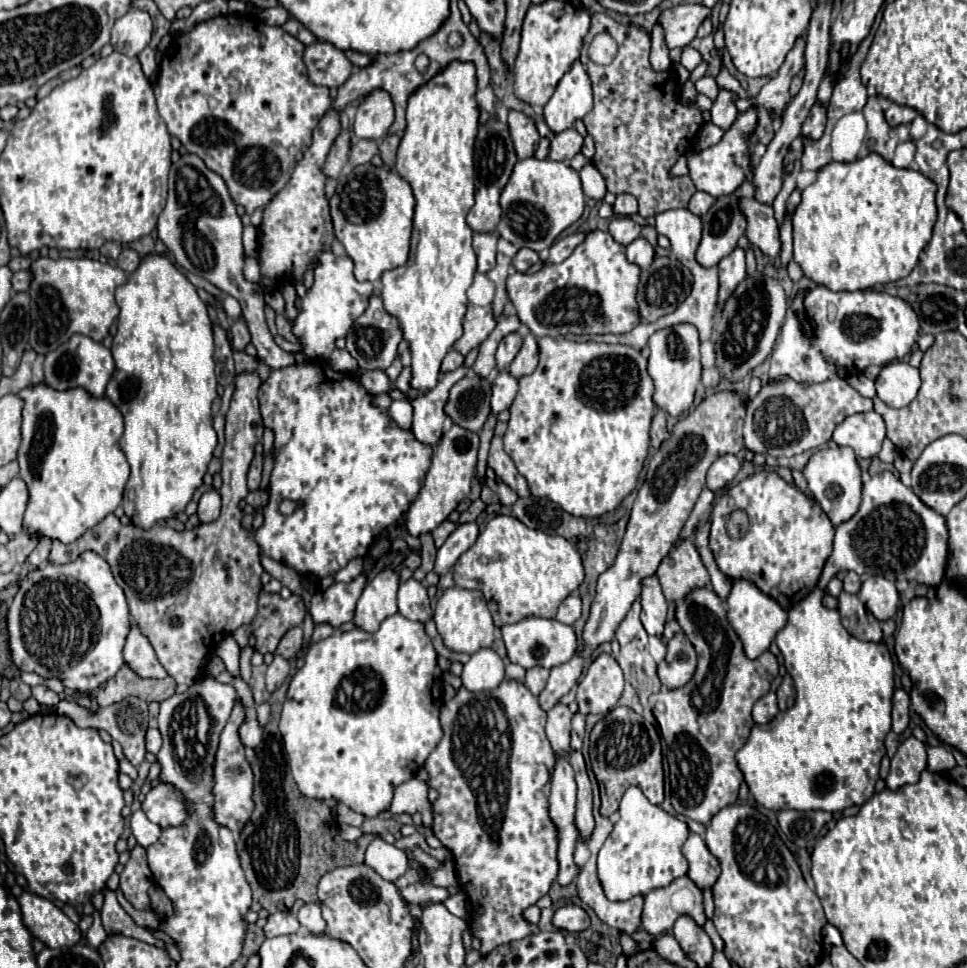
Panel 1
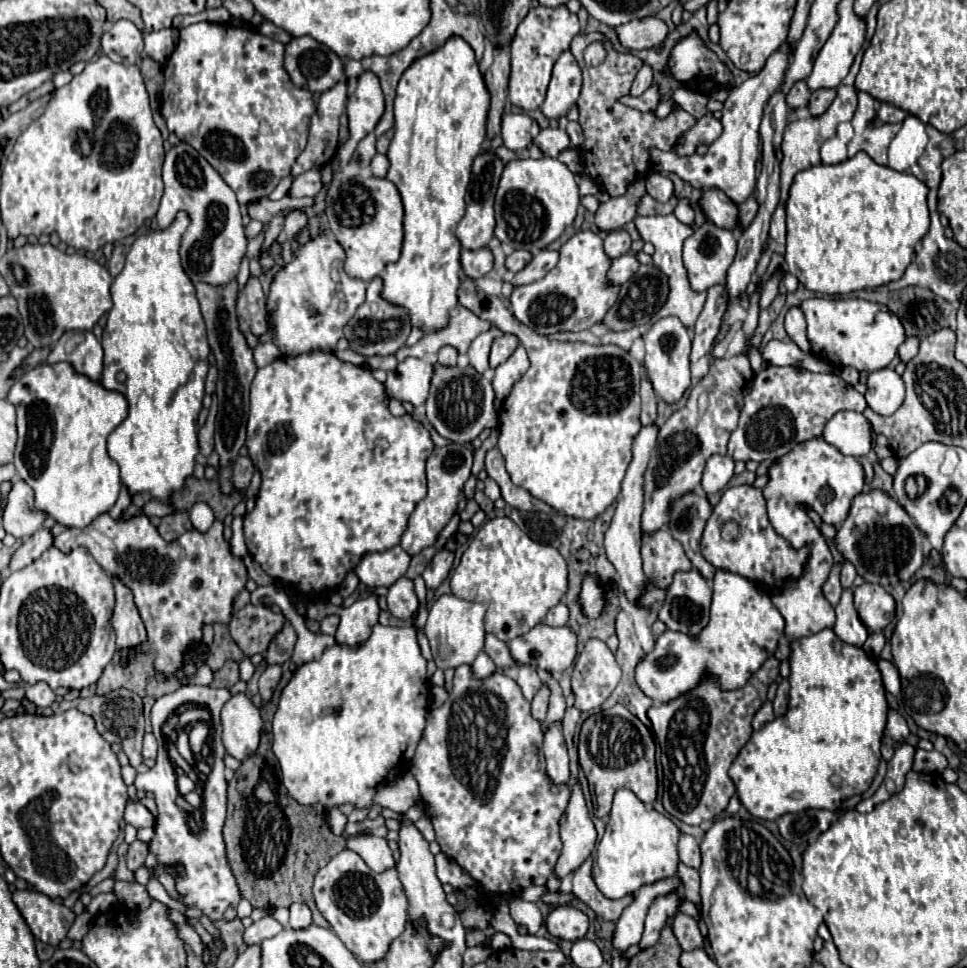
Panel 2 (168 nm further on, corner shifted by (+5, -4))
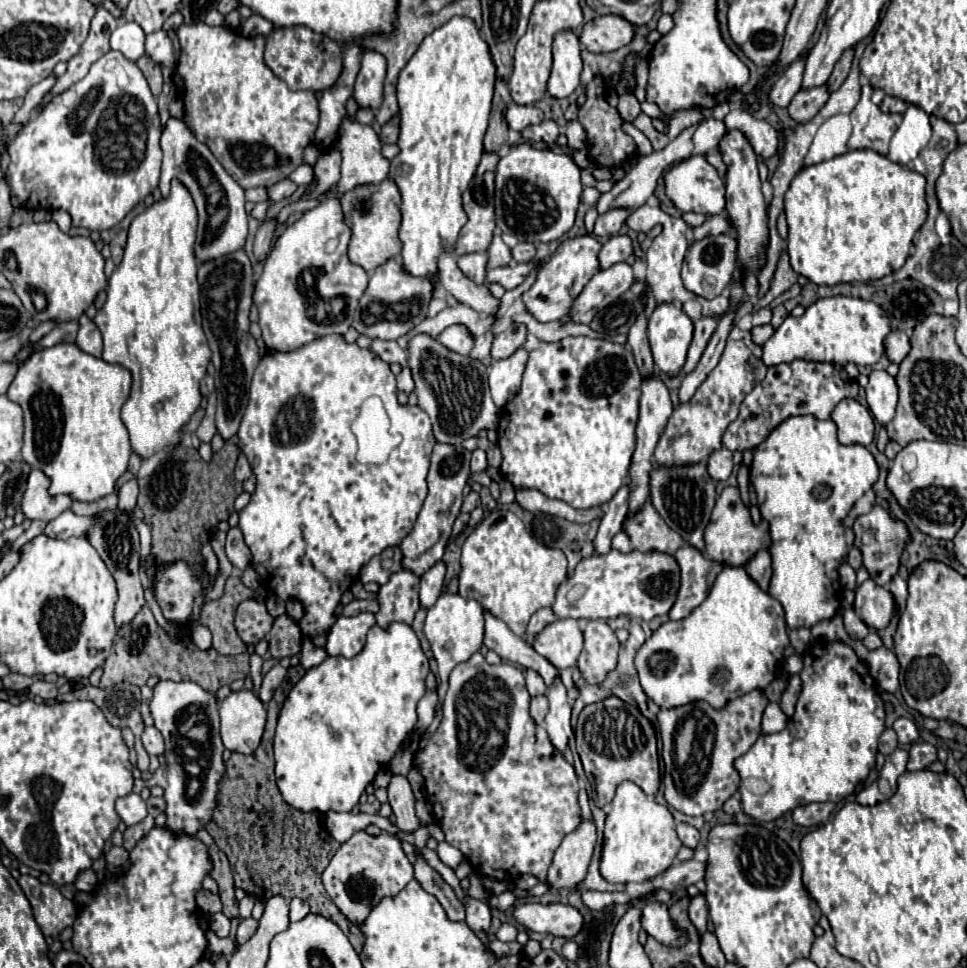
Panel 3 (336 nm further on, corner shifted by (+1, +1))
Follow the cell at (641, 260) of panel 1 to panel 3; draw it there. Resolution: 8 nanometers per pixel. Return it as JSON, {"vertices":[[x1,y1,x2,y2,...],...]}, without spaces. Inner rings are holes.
{"vertices":[[617,263,605,271,599,271,579,293,569,309,567,321,589,323,597,311,613,303,621,293,633,285,633,269,627,263]]}

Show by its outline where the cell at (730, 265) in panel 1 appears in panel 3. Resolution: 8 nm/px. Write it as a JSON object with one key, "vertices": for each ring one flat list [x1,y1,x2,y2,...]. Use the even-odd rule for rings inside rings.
{"vertices":[[703,317,699,321,695,321,695,333,693,333,693,341,687,353,687,361,683,365,685,373,691,373,695,369,695,365,699,363,699,357,703,353,703,349,707,347,707,341,711,339,713,331,717,327,717,321,713,317]]}

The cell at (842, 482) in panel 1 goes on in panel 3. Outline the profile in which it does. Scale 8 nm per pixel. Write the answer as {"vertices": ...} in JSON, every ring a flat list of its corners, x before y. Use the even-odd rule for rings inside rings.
{"vertices":[[813,415,787,417,769,433,763,443,755,447,749,481,753,485,755,479,753,489,757,493,757,505,763,519,769,523,771,533,769,553,773,559,773,577,769,585,769,595,783,605,789,629,811,629,815,623,831,619,839,611,839,567,841,563,845,563,847,553,853,547,853,530,845,527,842,521,855,505,855,501,873,487,877,477,879,469,871,451,859,443,841,445,837,441,837,425,831,419,821,421]]}

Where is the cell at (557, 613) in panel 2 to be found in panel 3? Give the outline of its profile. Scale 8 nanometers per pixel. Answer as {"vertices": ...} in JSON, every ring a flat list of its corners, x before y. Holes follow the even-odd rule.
{"vertices":[[545,607,545,609,539,609,533,617,531,617,531,621,529,621,529,625,527,625,527,643,533,643,533,639,549,625,549,623,553,623,557,617,555,617,555,613,553,613,553,609,551,607]]}

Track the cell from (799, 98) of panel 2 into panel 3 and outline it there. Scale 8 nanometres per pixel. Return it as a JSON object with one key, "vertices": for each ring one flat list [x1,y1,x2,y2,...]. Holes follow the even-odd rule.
{"vertices":[[827,85,801,89,793,97,793,101,791,101,791,105,787,109,789,109,791,119,795,119,797,123,807,123,807,121,811,121,819,113,819,109,827,103,827,99,829,99]]}

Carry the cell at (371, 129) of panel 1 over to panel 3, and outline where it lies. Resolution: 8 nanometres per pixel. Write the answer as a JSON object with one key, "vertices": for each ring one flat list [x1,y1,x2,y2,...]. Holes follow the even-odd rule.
{"vertices":[[367,49,361,59,361,71,355,81,353,97,357,99,359,107,371,105,373,109,379,109,383,101,383,79,385,79,387,61,381,53]]}

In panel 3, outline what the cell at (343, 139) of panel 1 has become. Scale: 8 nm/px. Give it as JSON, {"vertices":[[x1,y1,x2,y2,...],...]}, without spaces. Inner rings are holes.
{"vertices":[[283,179,283,181,267,187,267,195,269,195,269,201,271,203,277,203,277,201,287,199,289,195,293,195,295,189,297,189,297,185,291,179]]}

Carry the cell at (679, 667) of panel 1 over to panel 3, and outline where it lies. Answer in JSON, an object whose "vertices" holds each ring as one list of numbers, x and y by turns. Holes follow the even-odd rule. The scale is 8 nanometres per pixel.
{"vertices":[[725,565,707,599,689,617,665,621,641,645,635,667,645,695,661,709,693,701,707,701,711,707,723,709,731,699,753,689,765,691,777,677,778,661,781,667,787,645,787,625,779,601,761,591,743,567]]}

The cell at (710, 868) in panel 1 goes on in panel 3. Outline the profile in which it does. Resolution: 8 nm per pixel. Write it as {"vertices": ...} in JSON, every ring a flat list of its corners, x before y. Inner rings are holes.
{"vertices":[[677,823,677,835,679,835,681,843,691,849,695,849,695,845,699,843,699,831,689,823]]}

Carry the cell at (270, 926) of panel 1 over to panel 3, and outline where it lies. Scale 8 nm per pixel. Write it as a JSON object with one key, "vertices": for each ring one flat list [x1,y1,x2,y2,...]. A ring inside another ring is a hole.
{"vertices":[[253,917,241,921,241,925,239,925,239,929,237,929,237,935,235,935,237,945,243,945,243,943,255,933,255,925,257,925,257,921,255,921]]}

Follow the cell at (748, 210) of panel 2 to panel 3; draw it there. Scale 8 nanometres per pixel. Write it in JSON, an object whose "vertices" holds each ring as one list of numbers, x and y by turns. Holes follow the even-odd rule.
{"vertices":[[711,215,707,217,707,221,699,227,693,229,693,241,699,241,707,235,719,235,719,233,727,233,727,235,735,235,735,231,731,229,731,223,727,221,727,217,719,217,719,215]]}

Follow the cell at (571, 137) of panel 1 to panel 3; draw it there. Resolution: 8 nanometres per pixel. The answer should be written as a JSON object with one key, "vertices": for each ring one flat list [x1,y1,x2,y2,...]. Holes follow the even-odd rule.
{"vertices":[[541,121,539,125,529,125,527,129,523,129,521,131,521,137,525,137,525,139,533,139,533,141,541,141,541,143,547,143,547,145,551,145,551,143,555,143,557,141,557,137,559,137,559,127,557,127,557,123,555,121]]}

